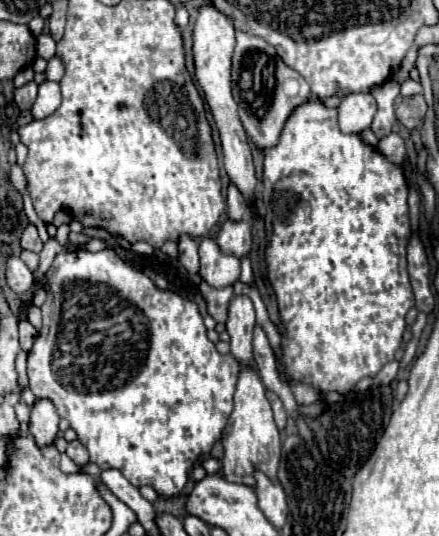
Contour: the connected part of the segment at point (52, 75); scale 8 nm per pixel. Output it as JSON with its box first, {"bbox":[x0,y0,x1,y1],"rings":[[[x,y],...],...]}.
{"bbox":[46,55,64,81],"rings":[[[54,55],[48,61],[48,69],[46,69],[46,77],[48,81],[60,81],[64,75],[64,67],[62,67],[62,59],[58,59],[58,55]]]}

